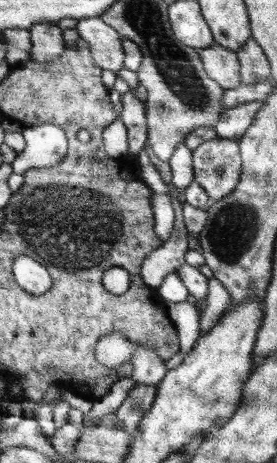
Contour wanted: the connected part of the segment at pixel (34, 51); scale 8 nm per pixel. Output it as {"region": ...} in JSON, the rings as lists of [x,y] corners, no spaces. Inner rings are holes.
{"region":[[[37,22],[29,30],[32,39],[29,53],[31,53],[31,61],[37,64],[55,59],[67,46],[62,36],[62,29],[57,24]]]}

